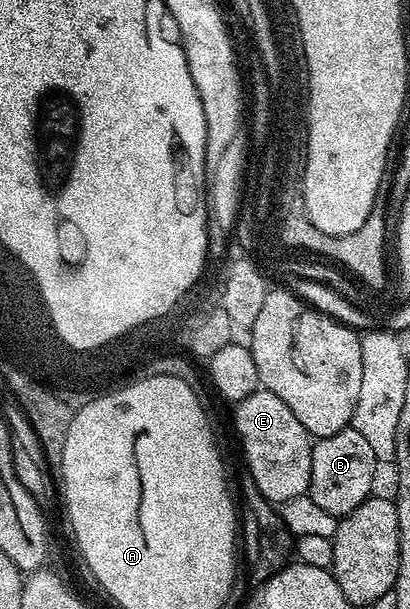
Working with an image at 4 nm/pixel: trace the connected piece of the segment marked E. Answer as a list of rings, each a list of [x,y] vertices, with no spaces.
[[[263,388],[237,401],[233,408],[234,426],[250,472],[249,479],[257,486],[258,492],[273,504],[305,495],[310,488],[314,444],[296,414],[276,394]]]

